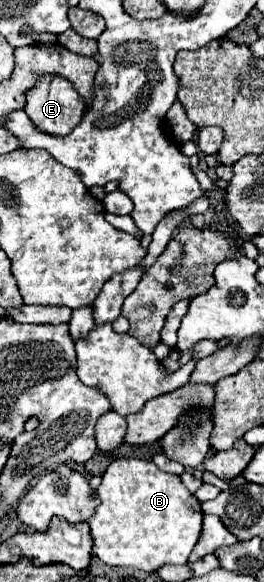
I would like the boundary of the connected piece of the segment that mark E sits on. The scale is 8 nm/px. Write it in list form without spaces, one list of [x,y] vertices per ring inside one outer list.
[[[42,77],[28,91],[24,107],[34,127],[50,135],[68,135],[80,123],[84,109],[84,101],[62,77]]]

